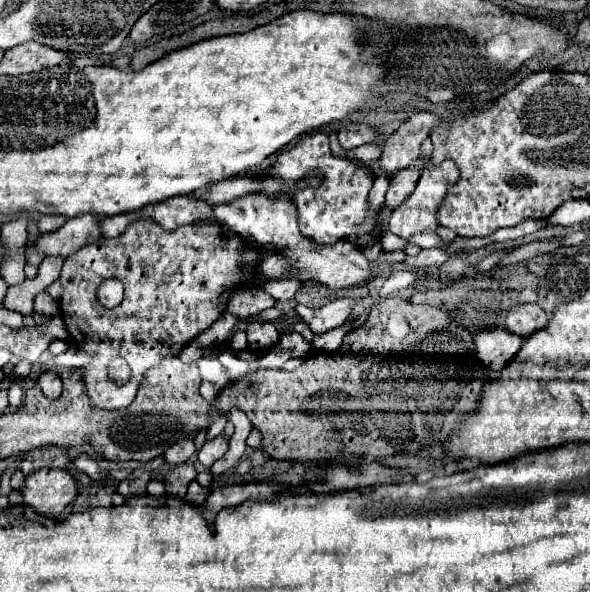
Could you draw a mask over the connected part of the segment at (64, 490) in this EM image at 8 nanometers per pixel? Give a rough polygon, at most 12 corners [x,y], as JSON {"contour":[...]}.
{"contour":[[41,467],[25,477],[25,505],[59,517],[77,497],[65,469]]}

